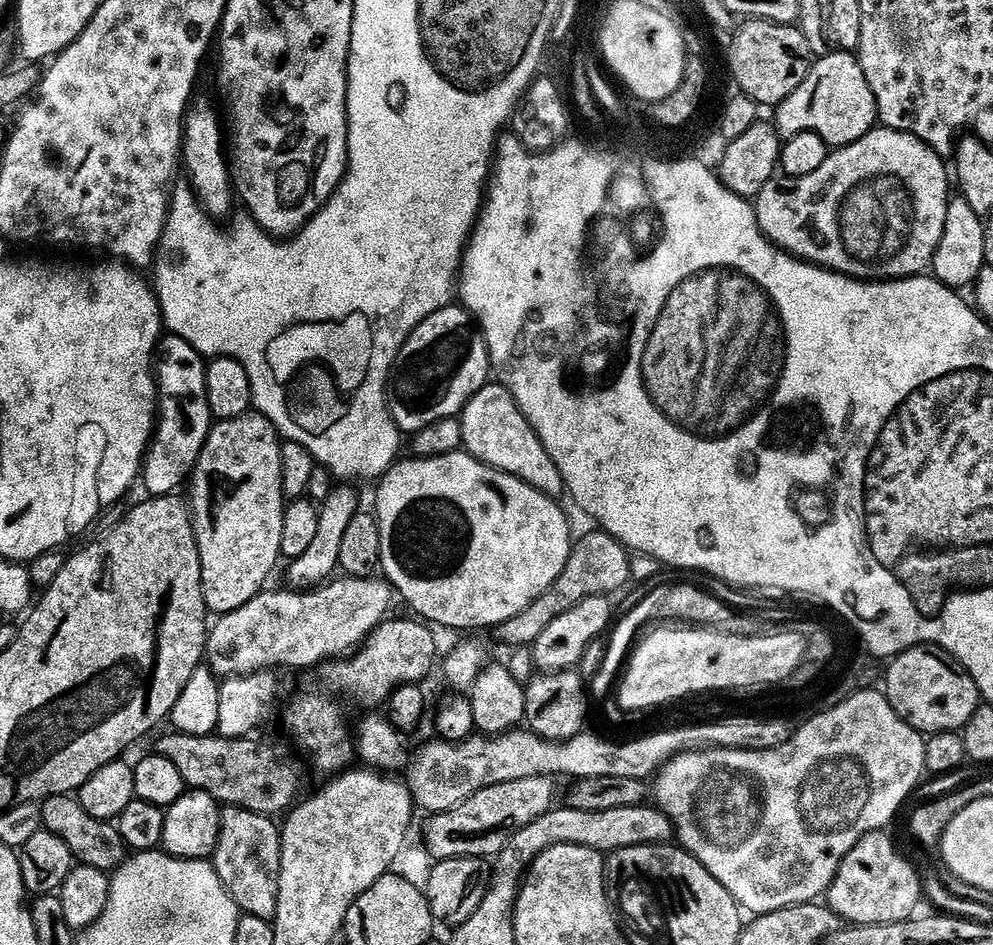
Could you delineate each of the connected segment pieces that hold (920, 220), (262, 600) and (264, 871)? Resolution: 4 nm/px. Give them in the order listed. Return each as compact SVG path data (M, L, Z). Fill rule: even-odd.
M876 126L871 132L868 132L861 140L844 147L837 147L835 150L829 151L821 164L815 165L811 170L808 170L805 176L800 176L797 180L780 180L781 178L773 178L770 182L766 182L766 186L762 186L762 190L756 197L754 197L754 207L756 210L756 217L760 223L760 229L764 232L764 237L776 244L783 252L789 252L791 256L797 256L800 260L806 260L809 264L815 264L817 268L829 268L831 272L840 272L844 276L852 276L856 280L904 280L907 276L919 276L929 271L934 254L938 250L938 242L942 242L942 230L946 230L946 210L948 209L948 202L950 193L948 193L948 180L950 184L950 172L944 169L945 161L934 151L928 144L924 144L916 136L911 136L905 132L896 132L893 128L886 128L883 126Z
M342 576L329 581L325 585L321 585L317 589L313 589L311 592L290 592L287 589L281 588L281 590L271 590L271 588L265 589L251 599L245 606L239 607L238 610L232 612L223 613L217 620L216 624L211 627L210 630L210 667L213 673L222 680L229 679L235 676L247 676L255 675L264 668L265 670L273 669L274 666L286 666L288 668L308 668L310 666L317 667L325 662L330 662L340 657L348 657L351 652L363 644L366 637L369 636L380 624L387 619L389 615L389 608L392 604L392 600L395 601L394 590L386 580L378 576L357 576L358 578L350 578L354 576L344 576L348 578L342 578Z
M225 807L220 813L220 837L210 863L243 915L253 915L266 921L276 918L280 885L280 830L281 825L273 817L245 808Z

